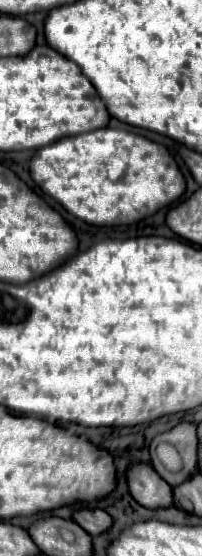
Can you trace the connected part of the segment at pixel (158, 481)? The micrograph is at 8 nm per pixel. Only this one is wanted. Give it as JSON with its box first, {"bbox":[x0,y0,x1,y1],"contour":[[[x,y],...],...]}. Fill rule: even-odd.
{"bbox":[127,464,173,508],"contour":[[[137,464],[133,468],[133,478],[127,480],[129,494],[147,508],[161,508],[173,504],[171,486],[153,470],[151,464]]]}

